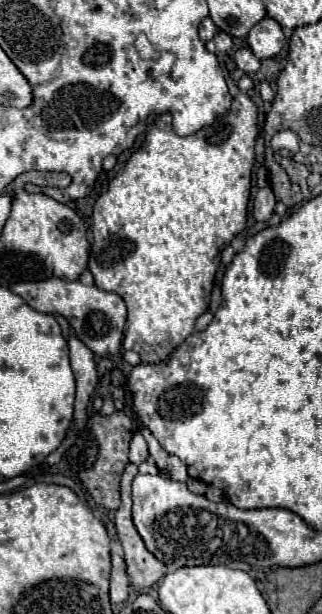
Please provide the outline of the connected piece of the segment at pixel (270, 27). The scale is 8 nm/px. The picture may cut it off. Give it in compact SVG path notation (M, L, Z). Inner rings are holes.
M263 17L247 35L247 43L251 47L251 51L259 57L259 59L267 59L267 57L275 57L283 45L287 43L281 25L271 19L271 17Z

